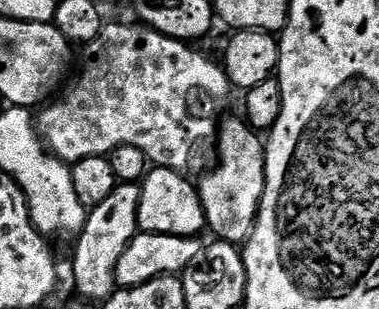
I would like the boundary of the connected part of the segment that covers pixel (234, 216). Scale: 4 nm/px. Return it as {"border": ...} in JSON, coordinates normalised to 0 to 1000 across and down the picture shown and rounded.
{"border":[[[636,375],[628,379],[607,379],[573,408],[575,537],[533,589],[525,583],[517,608],[538,670],[544,741],[565,751],[573,777],[636,796],[670,744],[686,644],[697,631],[702,472],[694,447]]]}

